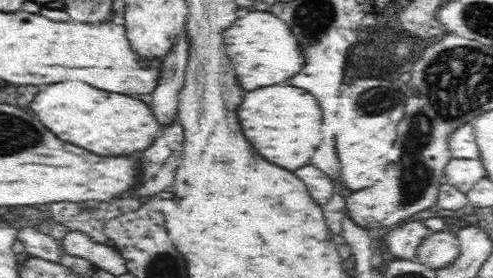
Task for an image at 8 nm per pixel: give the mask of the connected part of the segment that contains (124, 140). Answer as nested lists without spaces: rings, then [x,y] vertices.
[[[72,80],[58,82],[58,84],[52,82],[52,84],[46,84],[46,86],[40,86],[40,88],[42,90],[30,102],[30,110],[34,111],[38,120],[46,128],[50,128],[56,136],[60,136],[62,140],[68,140],[72,144],[78,144],[78,146],[82,146],[90,152],[96,152],[96,154],[102,154],[102,156],[104,154],[114,156],[114,154],[136,152],[136,150],[146,148],[156,138],[156,134],[160,132],[160,122],[154,118],[154,114],[150,110],[151,107],[136,96],[106,92],[85,82],[72,82]]]

